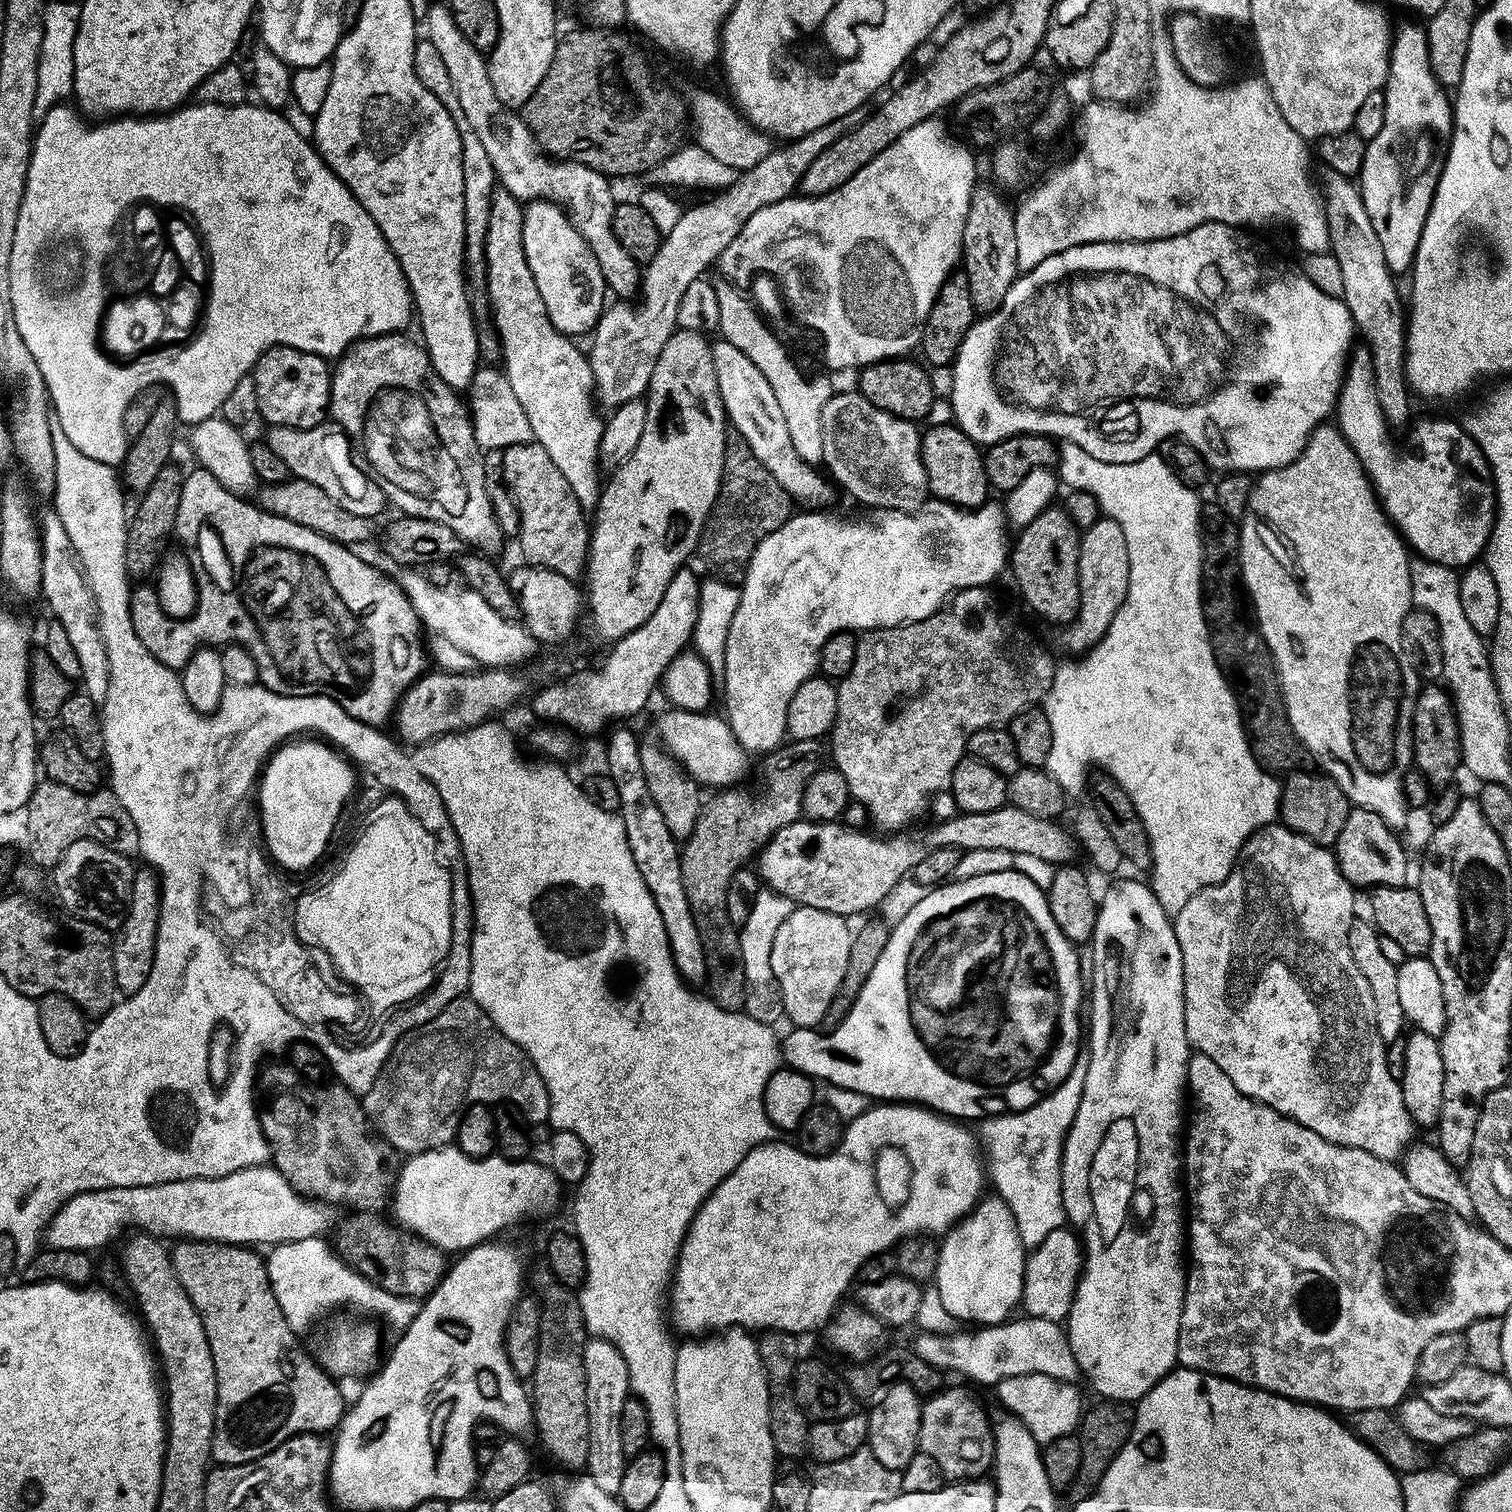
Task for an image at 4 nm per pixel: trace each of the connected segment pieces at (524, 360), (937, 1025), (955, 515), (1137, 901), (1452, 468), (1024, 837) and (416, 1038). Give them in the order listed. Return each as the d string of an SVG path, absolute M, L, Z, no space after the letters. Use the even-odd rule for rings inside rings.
M497 187L489 202L484 252L486 295L492 299L492 310L496 314L494 328L502 349L502 371L530 421L532 440L545 448L554 466L558 466L566 482L570 482L570 490L580 507L592 510L600 499L602 487L601 481L596 481L596 472L605 421L596 413L592 368L587 355L579 352L572 345L575 343L557 330L547 316L523 250L523 218L524 208L519 200L506 189Z
M1015 870L982 874L965 880L953 879L925 891L923 895L896 925L891 925L886 950L882 950L882 958L878 958L874 970L870 970L870 978L866 978L843 1022L831 1031L793 1027L792 1033L782 1040L783 1059L787 1063L789 1060L798 1071L808 1076L817 1076L828 1084L854 1090L873 1101L911 1102L960 1122L976 1122L1009 1110L1034 1106L1046 1093L1054 1091L1066 1078L1066 1074L1070 1074L1070 1066L1074 1066L1076 1055L1082 1051L1080 1003L1086 1000L1086 980L1080 977L1077 945L1067 940L1058 922L1054 922L1045 889L1034 886L1030 878Z
M932 498L916 512L885 511L883 513L884 521L881 524L859 524L856 520L840 521L835 520L832 516L824 515L828 514L820 510L797 511L785 524L778 526L778 530L774 530L769 536L762 538L762 542L758 542L758 546L750 558L748 571L745 572L744 579L739 585L738 610L734 610L730 630L726 634L726 650L724 651L724 667L722 669L722 675L724 675L724 709L722 709L722 712L728 721L734 738L748 754L753 754L752 752L767 754L781 747L788 730L786 714L790 706L790 698L794 698L794 690L798 690L798 686L802 686L802 682L809 680L817 671L820 651L826 642L826 638L830 638L835 632L856 634L861 630L896 628L900 624L913 624L919 620L925 620L926 617L941 611L953 593L963 592L966 588L991 585L991 580L1003 568L1005 571L1010 560L1010 536L1008 540L1009 529L1006 527L1006 512L1001 505L999 508L995 502L983 504L975 510L965 510L956 507L954 504L948 504L944 500Z
M1120 880L1105 896L1101 895L1098 900L1096 910L1096 925L1094 934L1090 941L1092 948L1092 980L1090 976L1090 1004L1092 1000L1092 1013L1086 1016L1086 1051L1088 1053L1088 1069L1086 1070L1086 1086L1082 1090L1082 1102L1078 1102L1078 1114L1068 1130L1068 1137L1064 1139L1064 1153L1062 1154L1062 1202L1064 1203L1064 1215L1082 1233L1082 1248L1084 1267L1080 1274L1080 1281L1076 1287L1076 1293L1072 1299L1072 1305L1068 1311L1066 1321L1066 1331L1068 1341L1074 1350L1074 1358L1078 1362L1081 1373L1092 1383L1092 1388L1106 1400L1123 1400L1125 1402L1139 1401L1141 1396L1155 1386L1163 1376L1168 1375L1177 1367L1176 1347L1178 1346L1178 1330L1180 1329L1180 1319L1182 1318L1182 1306L1184 1305L1184 1281L1186 1279L1186 1260L1182 1253L1186 1248L1186 1200L1182 1195L1182 1116L1180 1111L1186 1108L1186 1085L1188 1083L1188 1058L1190 1055L1190 1045L1186 1038L1186 1026L1184 1025L1184 971L1182 970L1182 950L1178 946L1176 932L1172 928L1172 920L1169 913L1162 910L1158 898L1152 893L1151 887L1140 880Z
M1364 346L1357 347L1348 357L1344 381L1340 383L1340 393L1336 399L1334 420L1354 454L1358 454L1358 462L1362 462L1384 513L1404 537L1405 545L1417 557L1457 570L1463 570L1481 559L1482 553L1487 549L1488 539L1492 536L1492 523L1496 520L1496 486L1478 442L1474 442L1463 423L1424 420L1409 434L1408 445L1399 448L1392 441L1392 432L1384 420L1378 400L1378 387L1375 385L1374 362Z
M1005 806L999 808L998 810L986 810L986 814L974 814L973 812L965 812L963 814L958 814L954 818L949 820L942 820L933 823L933 828L928 828L925 830L921 836L911 836L911 831L901 830L895 834L876 834L880 836L871 836L868 830L857 830L854 828L845 827L843 823L831 822L831 823L813 823L805 818L798 819L792 824L788 824L784 828L779 828L779 830L774 833L774 835L763 845L762 851L759 853L760 856L760 868L758 867L758 875L765 885L771 891L782 894L788 900L791 900L793 905L803 906L806 908L817 908L818 910L826 910L827 912L833 912L839 916L845 918L853 918L859 912L868 912L871 908L876 908L896 887L900 884L900 879L903 876L907 877L911 873L914 866L918 866L918 862L922 862L922 858L926 858L926 854L933 848L959 848L963 851L969 852L970 850L1006 850L1007 852L1013 854L1034 854L1034 858L1042 858L1042 862L1050 862L1054 866L1063 866L1073 859L1072 857L1072 844L1074 848L1074 836L1071 831L1066 830L1057 822L1055 819L1049 818L1047 816L1031 816L1026 810L1015 806Z
M465 994L454 998L454 1002L424 1025L405 1032L394 1044L384 1068L369 1092L362 1096L362 1112L367 1123L369 1120L376 1127L375 1135L389 1149L415 1154L451 1145L456 1139L458 1122L471 1104L495 1106L502 1103L512 1104L532 1126L544 1124L550 1114L550 1094L534 1062L519 1046L510 1042L498 1026L494 1026L471 995Z

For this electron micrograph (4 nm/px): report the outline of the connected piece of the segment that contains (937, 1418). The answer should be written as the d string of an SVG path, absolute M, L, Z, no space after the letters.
M945 1387L927 1397L920 1406L920 1425L918 1426L918 1438L920 1439L919 1451L930 1454L934 1462L942 1469L945 1481L963 1482L985 1475L984 1471L991 1469L994 1464L994 1441L992 1428L984 1408L964 1388Z

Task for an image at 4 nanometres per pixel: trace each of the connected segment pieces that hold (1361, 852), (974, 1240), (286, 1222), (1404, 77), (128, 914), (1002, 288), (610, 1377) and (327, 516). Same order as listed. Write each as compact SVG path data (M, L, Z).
M1353 807L1334 845L1336 864L1348 883L1357 889L1371 890L1382 886L1405 887L1408 880L1408 856L1396 841L1397 833L1381 816L1365 808Z
M985 1195L963 1220L953 1224L939 1241L939 1256L934 1275L934 1286L942 1298L942 1306L946 1306L953 1321L973 1320L973 1325L976 1326L1005 1323L1015 1313L1012 1311L1018 1308L1024 1294L1026 1249L1018 1234L1014 1214L1010 1214L1006 1202L999 1196L988 1195Z
M259 1164L253 1168L236 1170L225 1176L203 1176L200 1180L175 1180L165 1184L150 1186L130 1186L129 1188L103 1188L80 1192L68 1199L53 1214L48 1227L42 1233L42 1240L49 1249L58 1251L82 1251L91 1253L92 1248L108 1244L123 1228L139 1230L157 1238L187 1238L190 1240L215 1240L218 1244L238 1244L241 1246L260 1246L256 1244L278 1244L298 1242L300 1239L323 1237L328 1223L332 1220L333 1209L329 1205L302 1196L295 1192L282 1178L275 1166Z
M1408 24L1405 28L1397 27L1392 37L1392 55L1388 57L1388 81L1382 89L1384 93L1384 101L1386 102L1386 118L1382 121L1382 130L1378 130L1378 134L1373 140L1367 141L1368 149L1366 150L1366 158L1362 162L1362 170L1358 177L1358 187L1360 190L1362 202L1365 203L1367 214L1369 214L1370 223L1374 226L1374 234L1378 234L1378 241L1382 244L1382 251L1385 254L1385 265L1393 274L1399 272L1407 273L1412 266L1412 259L1416 257L1418 250L1418 242L1422 238L1422 226L1426 226L1426 214L1430 214L1430 206L1432 199L1436 193L1436 178L1440 175L1440 171L1444 168L1443 159L1436 160L1436 140L1440 146L1447 145L1452 138L1452 105L1449 93L1443 84L1439 84L1435 74L1432 73L1432 67L1428 61L1428 42L1427 34L1423 27L1416 24Z
M147 866L137 867L132 873L128 909L124 911L124 920L120 927L115 929L112 941L116 990L125 997L133 996L138 990L142 990L142 986L146 986L146 978L150 978L150 966L154 966L159 917L160 878Z
M977 186L972 192L964 227L962 271L966 274L966 282L970 286L970 298L980 314L993 312L1000 306L1006 298L1006 290L1010 290L1018 275L1018 238L1014 234L1014 208L995 192L995 187L992 188Z
M599 1338L589 1339L585 1343L583 1366L587 1410L587 1462L584 1468L586 1474L603 1491L616 1495L626 1466L626 1457L622 1450L621 1416L623 1403L630 1396L629 1371L618 1348Z
M296 477L277 485L265 485L260 494L259 505L266 512L276 516L285 517L288 521L296 522L313 529L316 533L329 536L345 546L357 546L368 541L374 534L375 521L369 516L354 515L348 510L338 506L324 490L319 489L312 482Z

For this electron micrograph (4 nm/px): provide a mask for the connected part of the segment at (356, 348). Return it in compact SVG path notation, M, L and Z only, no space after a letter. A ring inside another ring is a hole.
M387 332L384 336L365 336L352 344L344 355L339 357L340 364L331 369L332 385L330 386L330 416L342 431L348 435L348 442L353 449L362 447L362 428L360 428L360 416L362 408L366 406L366 390L376 390L378 386L384 386L384 382L392 384L412 384L414 390L418 390L430 410L434 420L448 428L448 432L458 432L458 436L475 438L469 411L463 399L458 397L457 389L451 388L432 368L432 360L428 357L428 350L423 343L411 340L400 332Z

